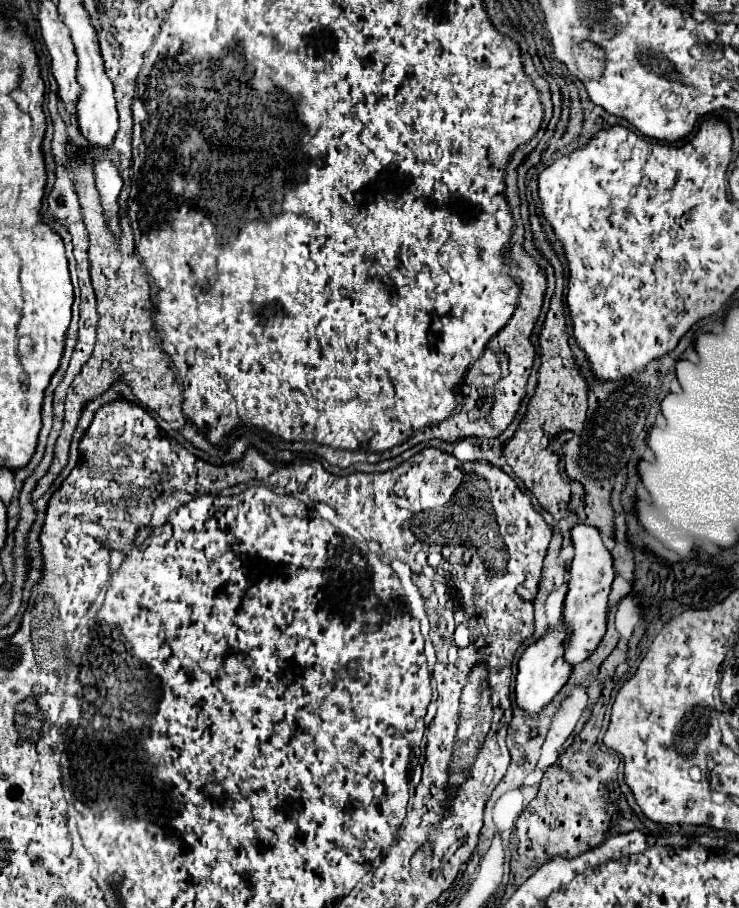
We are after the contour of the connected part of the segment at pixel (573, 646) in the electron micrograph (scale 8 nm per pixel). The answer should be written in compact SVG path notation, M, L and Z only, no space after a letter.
M577 524L573 530L573 546L575 546L575 558L571 562L571 580L569 580L569 592L565 596L565 610L563 610L563 622L569 628L569 644L565 650L565 660L569 664L583 662L601 642L605 634L605 622L607 622L607 602L613 582L613 560L609 550L605 548L601 534L597 528L587 524Z

